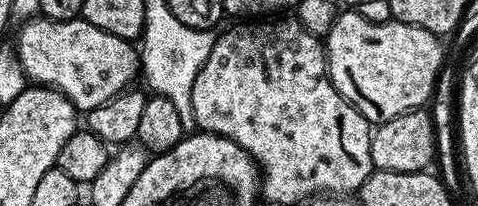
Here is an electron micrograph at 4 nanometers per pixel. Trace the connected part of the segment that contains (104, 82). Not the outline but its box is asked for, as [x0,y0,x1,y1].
[16,16,139,111]

